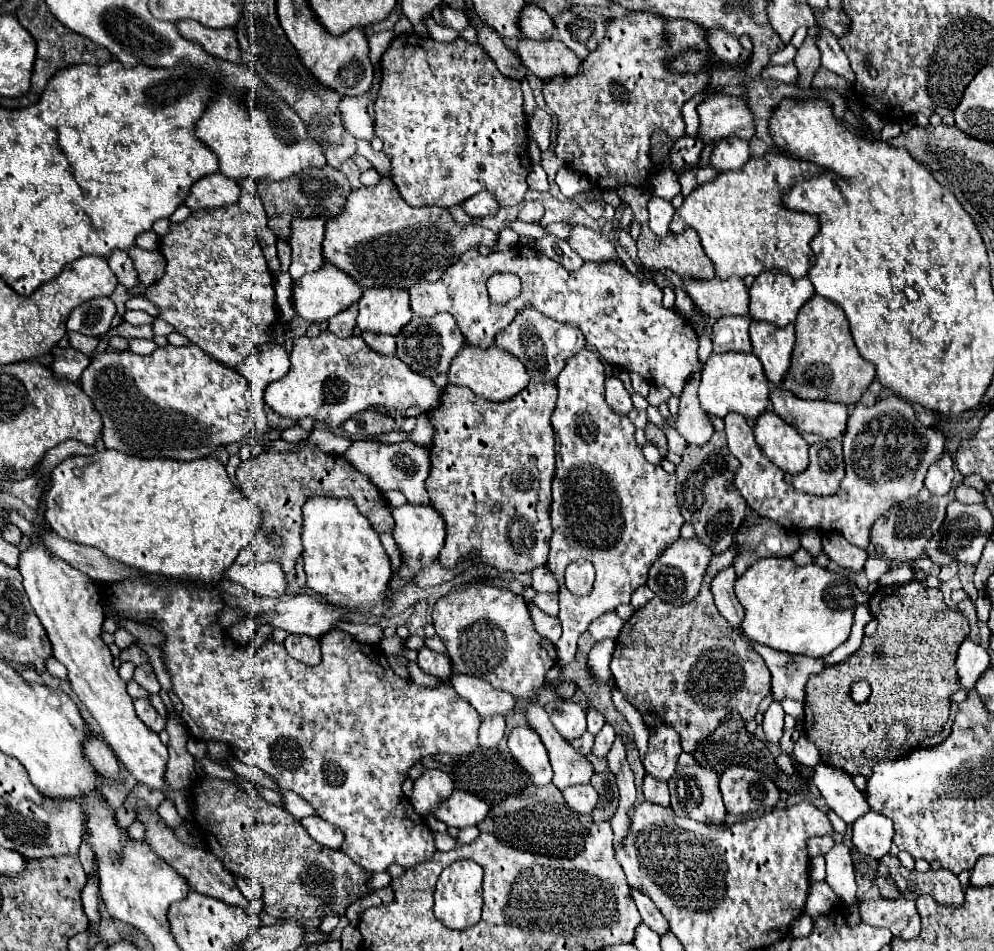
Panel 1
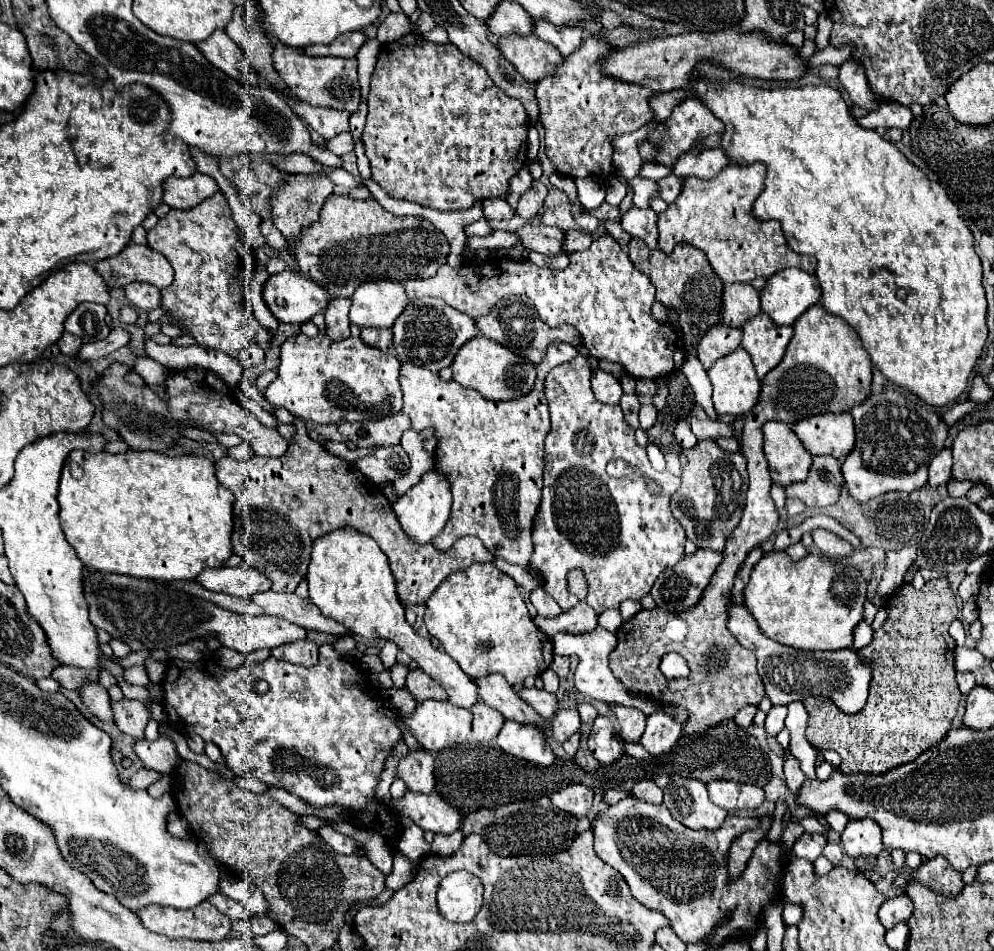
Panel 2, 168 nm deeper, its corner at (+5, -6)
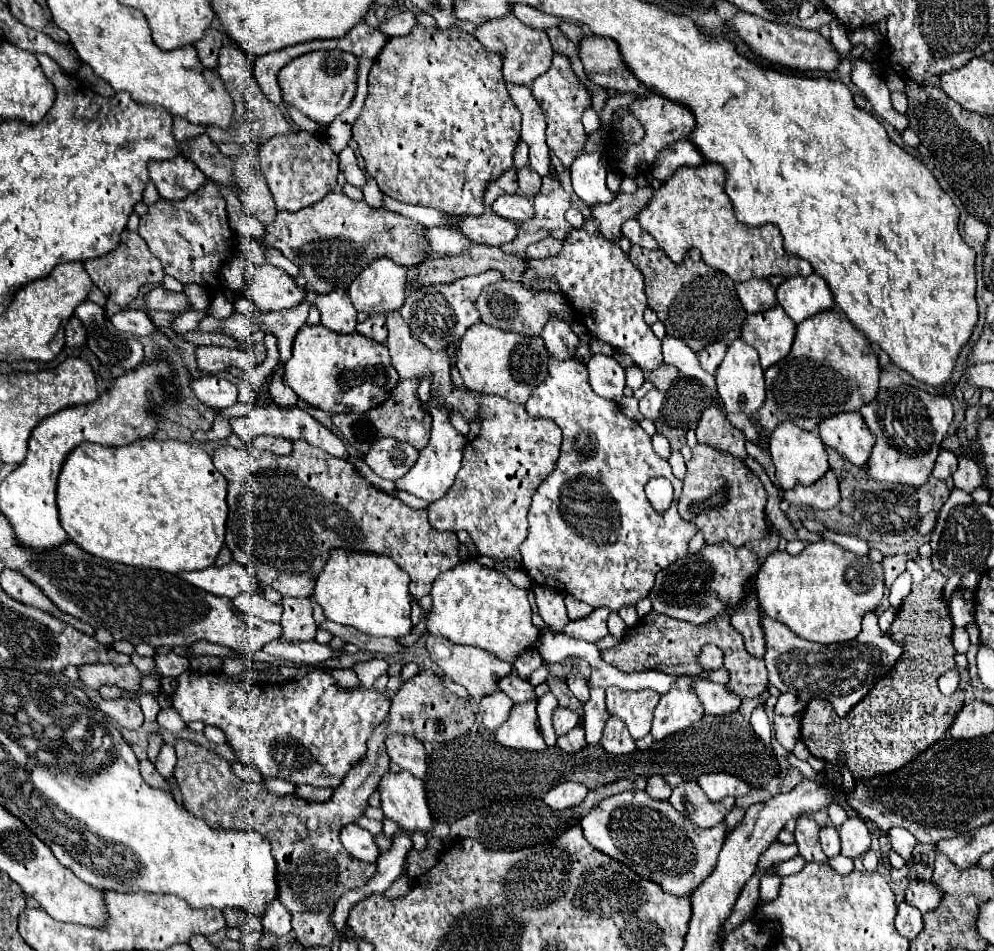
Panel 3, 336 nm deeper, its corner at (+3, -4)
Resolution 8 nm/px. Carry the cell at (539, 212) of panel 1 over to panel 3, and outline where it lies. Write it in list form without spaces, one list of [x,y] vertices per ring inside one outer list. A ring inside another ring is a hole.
[[[523,166],[517,170],[517,176],[519,176],[521,192],[529,198],[535,198],[541,190],[541,178],[537,176],[537,172],[533,172],[529,166]]]

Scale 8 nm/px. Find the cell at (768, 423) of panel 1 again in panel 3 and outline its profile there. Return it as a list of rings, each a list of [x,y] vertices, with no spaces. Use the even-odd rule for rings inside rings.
[[[781,422],[775,428],[775,432],[769,438],[769,454],[777,472],[777,482],[783,490],[791,490],[799,484],[809,486],[829,470],[827,452],[825,452],[823,442],[819,442],[819,436],[809,430],[795,428],[795,424],[791,422]]]

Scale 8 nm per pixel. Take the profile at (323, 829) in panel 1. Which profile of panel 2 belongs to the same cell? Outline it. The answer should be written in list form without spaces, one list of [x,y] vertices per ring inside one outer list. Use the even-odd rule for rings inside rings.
[[[329,826],[319,828],[317,834],[339,854],[355,854],[357,852],[357,842],[353,838],[341,834],[341,832],[337,832],[337,830],[329,828]]]

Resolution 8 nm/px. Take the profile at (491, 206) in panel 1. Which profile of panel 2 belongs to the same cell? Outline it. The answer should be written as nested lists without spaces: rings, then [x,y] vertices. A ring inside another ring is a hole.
[[[487,198],[483,200],[483,214],[485,218],[493,220],[511,220],[515,216],[515,210],[503,198]]]

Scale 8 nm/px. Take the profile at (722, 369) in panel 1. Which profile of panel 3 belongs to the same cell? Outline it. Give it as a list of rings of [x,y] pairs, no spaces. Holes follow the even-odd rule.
[[[737,338],[729,344],[727,354],[715,372],[715,380],[717,380],[717,390],[719,390],[719,396],[723,400],[725,412],[729,412],[729,414],[743,412],[747,416],[753,416],[761,408],[761,404],[765,400],[763,370],[759,366],[759,356],[757,356],[755,348],[749,346],[743,338]]]

